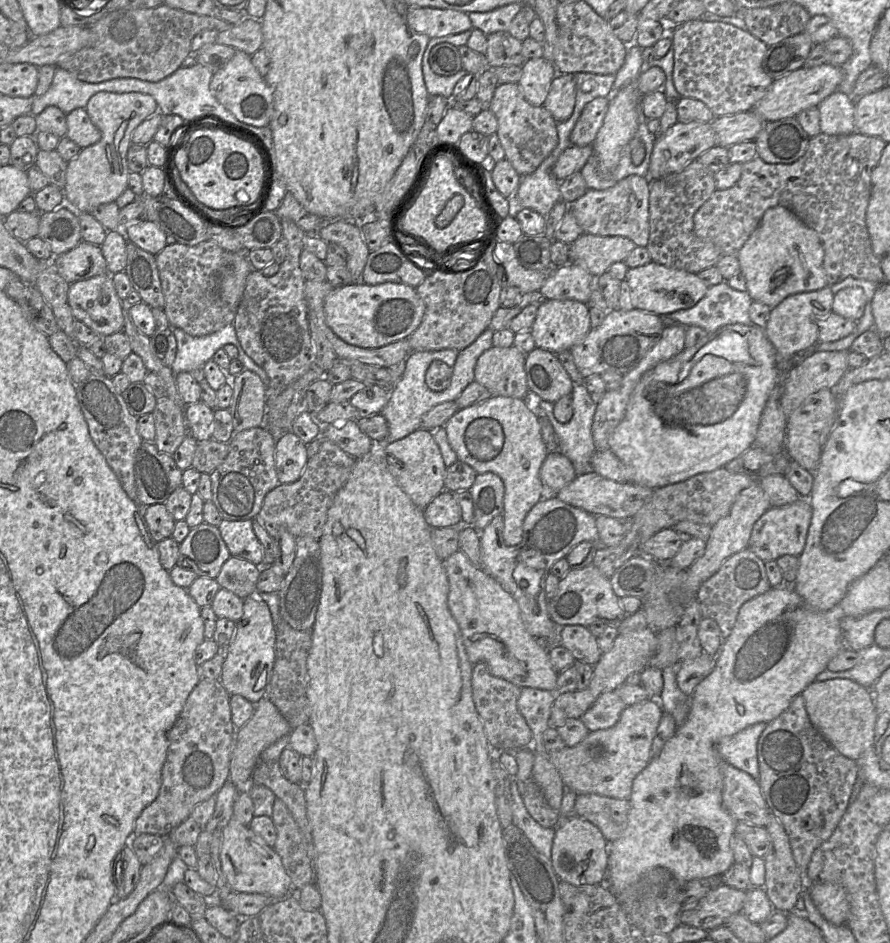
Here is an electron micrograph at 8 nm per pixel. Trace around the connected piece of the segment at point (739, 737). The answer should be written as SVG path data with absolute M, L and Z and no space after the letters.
M760 722L732 736L722 738L716 745L717 752L723 761L748 773L758 781L760 770L757 747L766 727L767 723Z

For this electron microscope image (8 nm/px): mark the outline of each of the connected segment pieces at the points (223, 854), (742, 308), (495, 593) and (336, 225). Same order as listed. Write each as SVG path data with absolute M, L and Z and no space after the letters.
M235 817L229 820L223 830L219 857L222 872L233 891L260 893L275 901L283 900L292 889L291 879L274 848Z
M726 281L708 288L704 297L689 309L672 312L664 318L667 323L676 323L686 326L698 326L708 334L713 333L723 326L730 324L750 325L749 307L753 300L747 291L737 291L732 289Z
M461 550L444 559L442 564L449 582L448 606L460 628L469 661L473 665L484 664L490 674L506 679L520 688L531 687L556 691L558 672L551 664L549 649L528 633L516 600L493 576L483 568L475 566Z
M345 220L328 221L328 223L322 226L316 233L308 234L318 235L327 243L336 243L344 248L347 253L346 267L353 277L353 283L364 283L361 280L361 275L370 251L363 240L359 226L357 226L354 222L348 222Z

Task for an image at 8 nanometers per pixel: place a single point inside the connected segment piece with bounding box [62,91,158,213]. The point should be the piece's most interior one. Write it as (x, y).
(99, 174)

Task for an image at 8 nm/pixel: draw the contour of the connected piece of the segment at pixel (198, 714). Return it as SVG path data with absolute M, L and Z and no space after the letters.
M201 678L168 732L168 749L157 797L134 823L134 834L168 836L199 803L215 795L229 780L231 753L238 730L231 719L230 694L220 679Z

